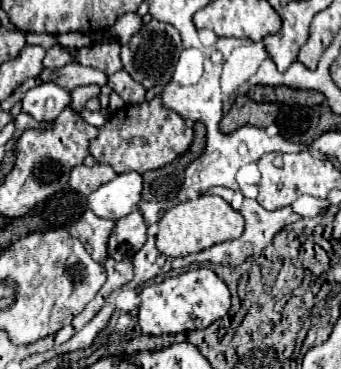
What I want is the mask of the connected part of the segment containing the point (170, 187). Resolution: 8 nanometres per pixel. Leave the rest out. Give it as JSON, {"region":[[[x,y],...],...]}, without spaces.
{"region":[[[198,121],[198,123],[194,123],[194,143],[182,157],[178,157],[170,165],[164,165],[160,169],[154,169],[154,171],[148,171],[142,175],[144,177],[142,199],[146,199],[146,201],[168,199],[170,193],[174,193],[184,183],[186,167],[202,155],[204,147],[206,147],[206,125]]]}

